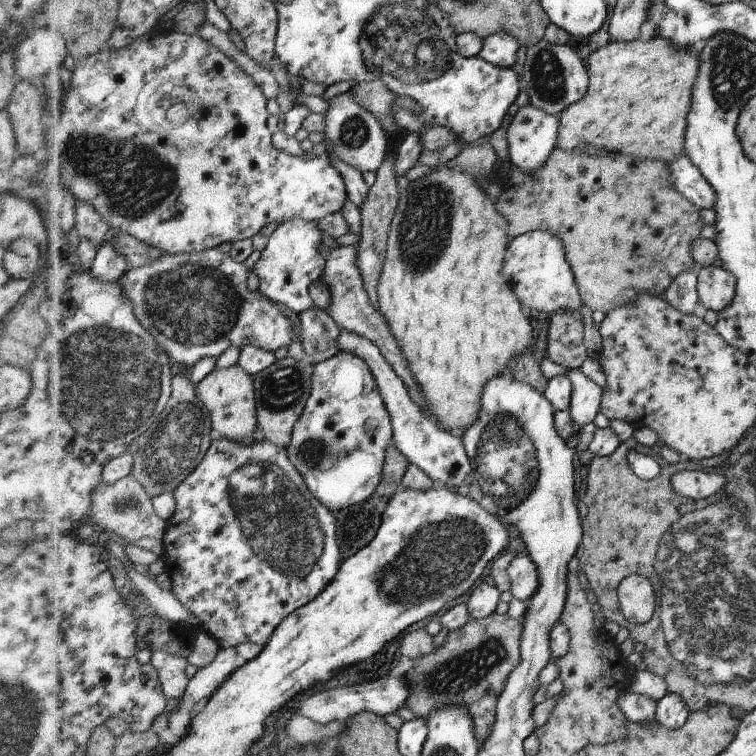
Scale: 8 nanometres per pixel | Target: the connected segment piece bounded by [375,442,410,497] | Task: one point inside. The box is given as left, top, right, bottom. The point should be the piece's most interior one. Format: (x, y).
(396, 463)

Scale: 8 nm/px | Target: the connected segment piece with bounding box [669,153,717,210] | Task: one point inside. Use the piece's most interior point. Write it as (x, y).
(686, 178)

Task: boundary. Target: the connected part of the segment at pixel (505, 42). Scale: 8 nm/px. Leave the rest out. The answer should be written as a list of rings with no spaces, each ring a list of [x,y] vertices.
[[[494,33],[483,39],[483,45],[478,55],[489,63],[510,68],[516,66],[516,54],[520,47],[513,35]]]

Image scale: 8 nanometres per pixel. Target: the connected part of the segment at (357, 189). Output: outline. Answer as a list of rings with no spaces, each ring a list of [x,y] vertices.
[[[328,137],[323,138],[323,143],[327,150],[326,156],[329,162],[341,171],[341,177],[345,181],[345,189],[348,191],[348,200],[360,206],[369,191],[369,186],[364,182],[362,172],[350,166],[344,159],[333,155],[333,144]]]

